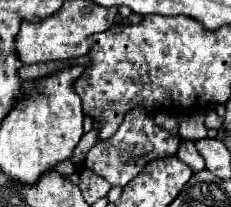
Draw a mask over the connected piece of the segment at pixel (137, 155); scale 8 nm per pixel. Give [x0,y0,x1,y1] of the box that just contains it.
[85,109,181,187]

